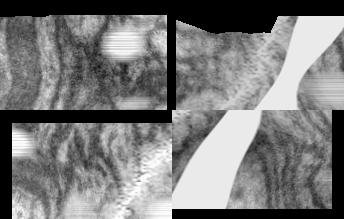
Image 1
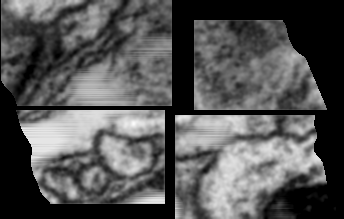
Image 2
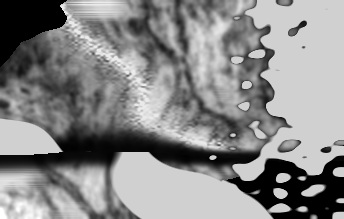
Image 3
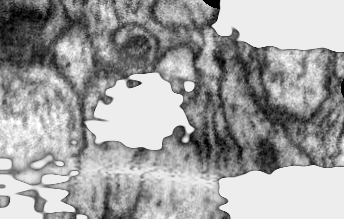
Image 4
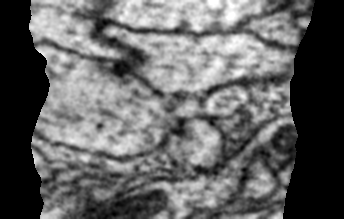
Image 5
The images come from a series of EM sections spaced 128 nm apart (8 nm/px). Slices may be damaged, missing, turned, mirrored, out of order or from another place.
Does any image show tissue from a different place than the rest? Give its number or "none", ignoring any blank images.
none

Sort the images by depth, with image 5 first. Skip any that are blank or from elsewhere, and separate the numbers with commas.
5, 4, 1, 3, 2

